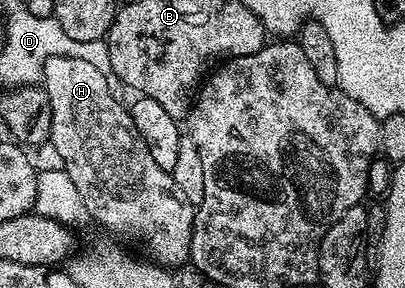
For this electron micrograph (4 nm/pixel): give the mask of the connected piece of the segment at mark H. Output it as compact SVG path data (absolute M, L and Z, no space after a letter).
M58 55L44 65L42 88L52 108L50 145L56 148L57 155L64 160L61 161L62 167L70 175L74 187L78 187L78 195L82 195L82 203L86 203L89 218L105 225L112 233L136 236L149 253L147 256L161 267L173 267L183 261L185 264L189 260L194 206L186 199L186 195L182 195L171 172L154 163L150 147L146 147L134 127L131 112L123 105L125 102L110 91L106 75L102 75L94 63L86 63L86 59Z

